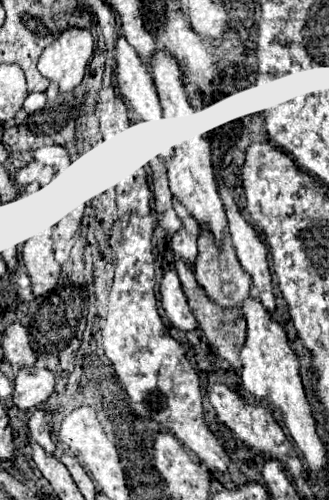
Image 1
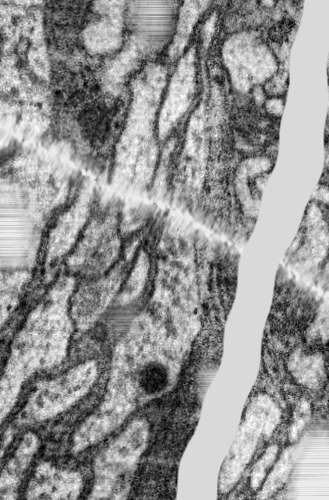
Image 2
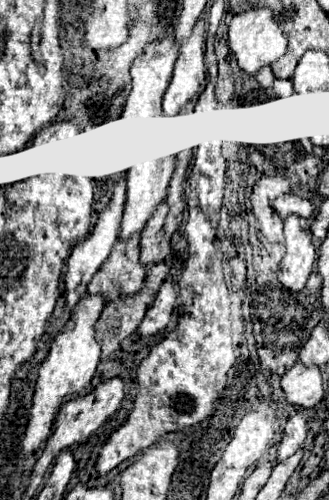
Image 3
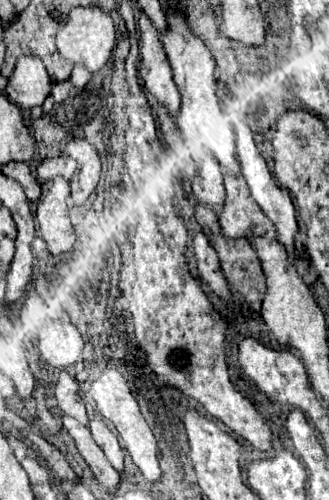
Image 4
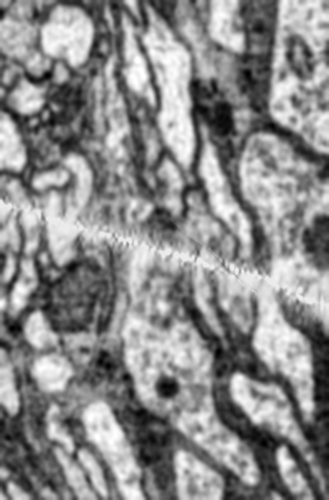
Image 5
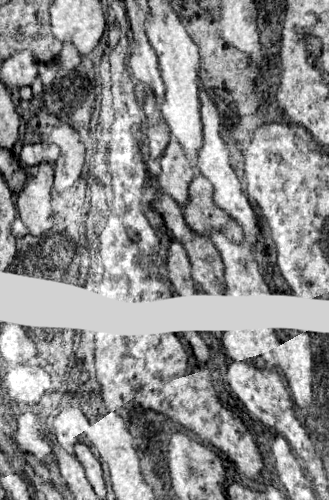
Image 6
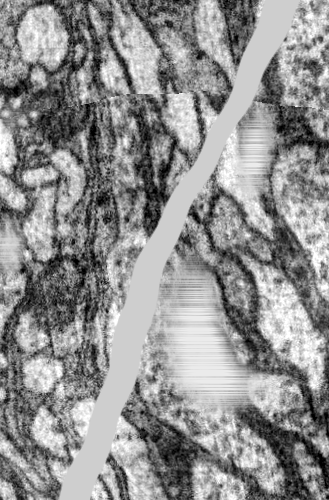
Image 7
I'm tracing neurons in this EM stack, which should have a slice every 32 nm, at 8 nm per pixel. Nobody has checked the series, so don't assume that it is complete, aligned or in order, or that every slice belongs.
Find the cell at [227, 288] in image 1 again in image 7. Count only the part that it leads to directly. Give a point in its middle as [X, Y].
[226, 225]

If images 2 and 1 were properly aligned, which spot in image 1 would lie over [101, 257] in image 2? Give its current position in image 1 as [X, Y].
[217, 279]

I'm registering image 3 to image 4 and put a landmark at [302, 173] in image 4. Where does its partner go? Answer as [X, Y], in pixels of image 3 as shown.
[60, 218]

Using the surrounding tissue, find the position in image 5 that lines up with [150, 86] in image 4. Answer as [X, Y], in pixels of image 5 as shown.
[129, 88]

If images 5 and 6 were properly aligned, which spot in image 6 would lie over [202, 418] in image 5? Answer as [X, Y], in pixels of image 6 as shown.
[199, 401]

